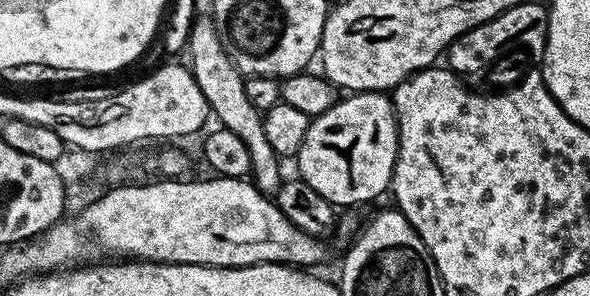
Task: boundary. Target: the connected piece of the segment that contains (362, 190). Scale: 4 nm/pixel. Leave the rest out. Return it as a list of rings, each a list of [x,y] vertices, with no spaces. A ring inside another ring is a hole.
[[[357,92],[344,97],[309,123],[300,153],[294,157],[294,164],[300,167],[299,179],[314,186],[333,206],[364,204],[387,193],[398,150],[396,111],[384,92]]]

